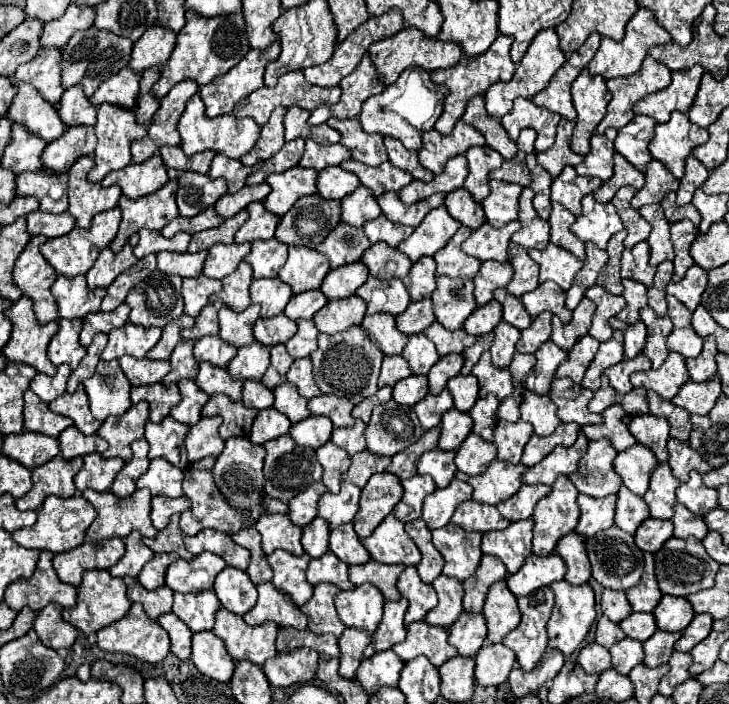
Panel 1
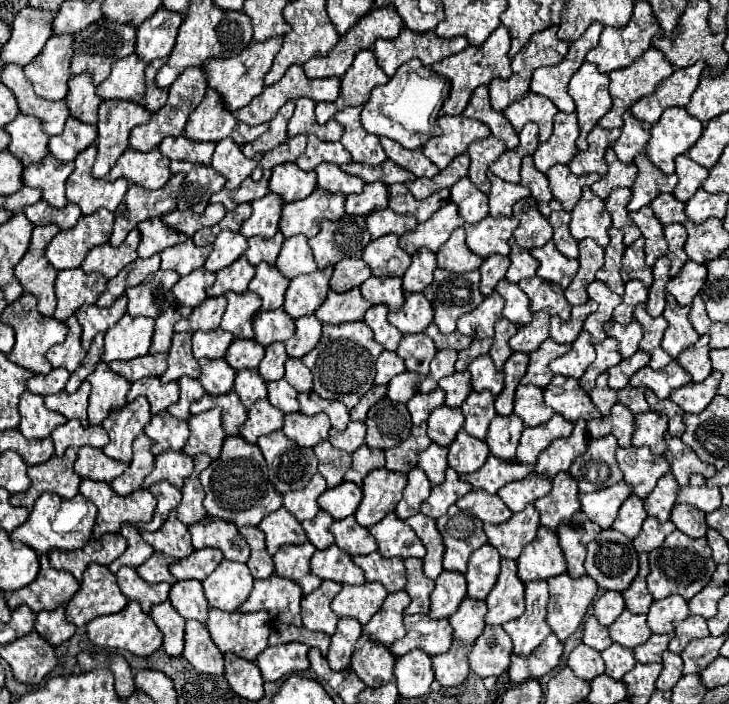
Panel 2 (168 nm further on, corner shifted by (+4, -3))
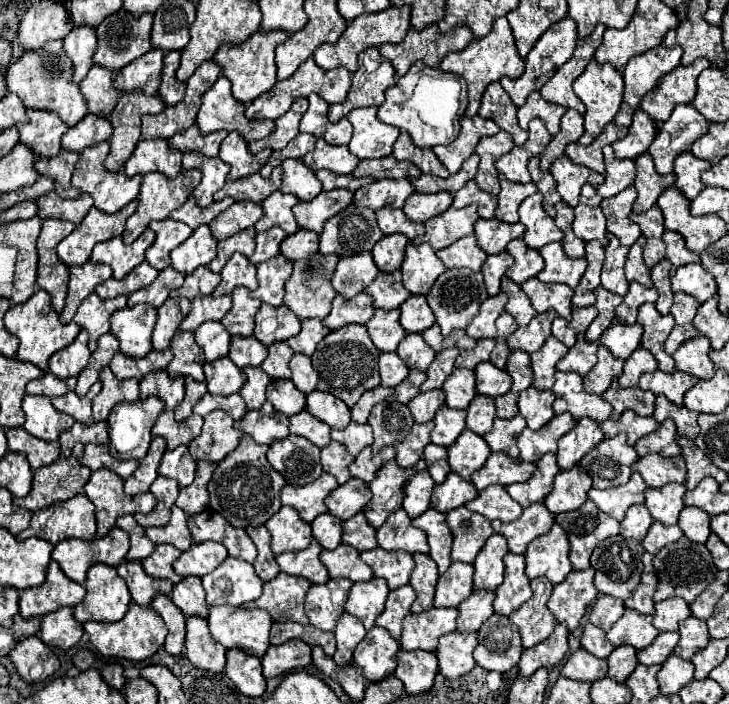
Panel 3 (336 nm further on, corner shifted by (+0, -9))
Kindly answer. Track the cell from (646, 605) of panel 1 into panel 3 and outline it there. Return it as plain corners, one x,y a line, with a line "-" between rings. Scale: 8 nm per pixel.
645,553
643,555
643,565
645,571
641,575
641,583
637,585
637,589
633,591
633,597
625,601
627,609
635,609
643,615
653,615
655,613
655,603
653,603
653,593
655,593
655,585
657,585
657,575
653,569
653,555

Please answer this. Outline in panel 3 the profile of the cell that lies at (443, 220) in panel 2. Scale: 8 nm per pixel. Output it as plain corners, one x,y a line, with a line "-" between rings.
467,205
463,209
449,207
445,213
431,217
425,223
425,229
427,229
425,235
421,235
419,239
413,239
411,243
415,243
415,245
429,243
435,251
445,249
453,241
457,241
465,235
473,235
473,223
477,219
479,219
479,215
477,215
475,205

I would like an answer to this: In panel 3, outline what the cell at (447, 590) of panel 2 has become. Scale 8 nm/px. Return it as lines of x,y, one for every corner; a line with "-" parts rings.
451,563
439,577
435,607
459,607
473,593
473,565

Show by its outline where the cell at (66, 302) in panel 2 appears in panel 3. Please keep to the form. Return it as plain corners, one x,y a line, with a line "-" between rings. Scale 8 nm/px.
85,263
81,267
71,267
71,275
69,275
69,295
65,301
65,309
59,315
61,323
67,325
73,321
73,315
77,311
77,307
81,305
81,301
91,295
95,291
95,287
103,281
107,281
111,277
111,267
101,265
101,263

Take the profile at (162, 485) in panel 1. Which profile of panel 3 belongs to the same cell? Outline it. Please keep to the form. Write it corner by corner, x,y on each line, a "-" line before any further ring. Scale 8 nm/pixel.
179,445
173,451
165,451
159,475
171,477
179,483
179,487
187,487
195,479
195,459
189,455
187,445

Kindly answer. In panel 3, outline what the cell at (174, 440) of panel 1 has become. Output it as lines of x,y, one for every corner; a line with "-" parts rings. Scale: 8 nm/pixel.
163,411
155,421
151,435
163,437
167,441
167,449
175,449
177,445
187,445
191,439
195,439
201,433
201,425
203,419
199,415
191,415
179,423
173,419
173,411

